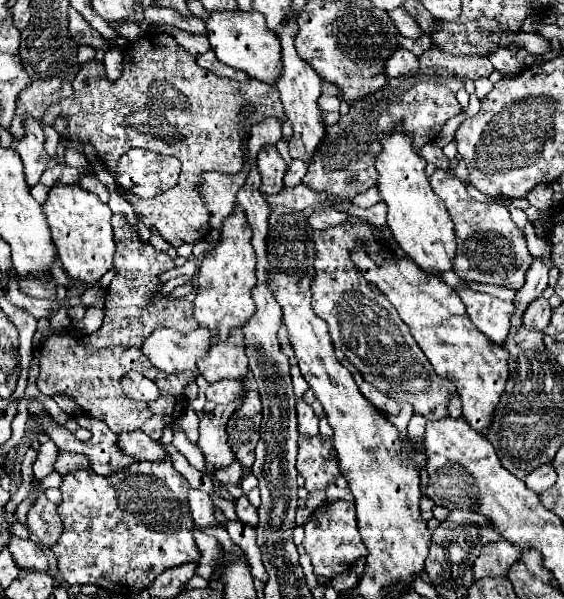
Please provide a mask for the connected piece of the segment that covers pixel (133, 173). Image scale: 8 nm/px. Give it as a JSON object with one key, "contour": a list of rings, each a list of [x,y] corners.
{"contour":[[[131,149],[119,159],[113,173],[115,183],[137,197],[151,199],[175,187],[181,163],[171,155],[153,153],[147,149]]]}

